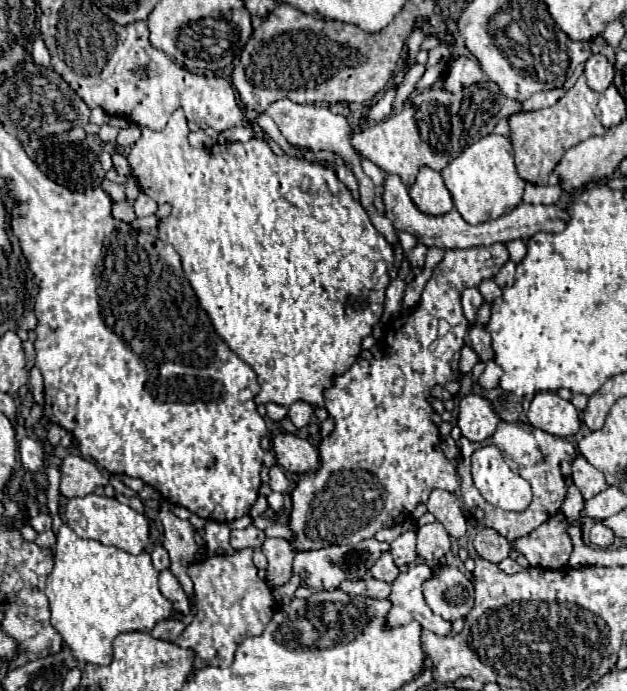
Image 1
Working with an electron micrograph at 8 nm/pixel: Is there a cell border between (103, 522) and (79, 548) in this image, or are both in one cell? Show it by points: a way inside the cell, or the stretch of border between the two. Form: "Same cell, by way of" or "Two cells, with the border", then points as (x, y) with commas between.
Two cells, with the border (66, 523), (78, 537), (95, 539), (104, 545), (118, 547), (118, 549), (122, 549), (122, 551), (132, 555), (139, 555), (142, 551), (150, 549)

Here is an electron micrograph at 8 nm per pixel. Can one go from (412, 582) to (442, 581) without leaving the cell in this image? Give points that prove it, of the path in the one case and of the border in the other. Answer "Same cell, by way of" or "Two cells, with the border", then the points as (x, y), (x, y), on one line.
Two cells, with the border (435, 565), (433, 577), (423, 584), (423, 594), (428, 607), (437, 616), (452, 622)

